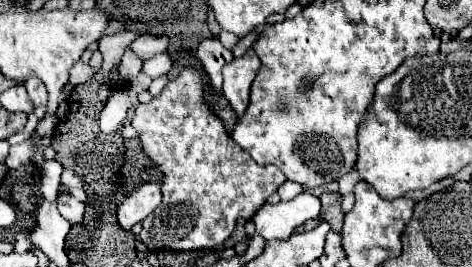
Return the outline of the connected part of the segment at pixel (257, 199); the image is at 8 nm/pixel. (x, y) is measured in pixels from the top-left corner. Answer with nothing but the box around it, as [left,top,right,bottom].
[131,67,287,251]

